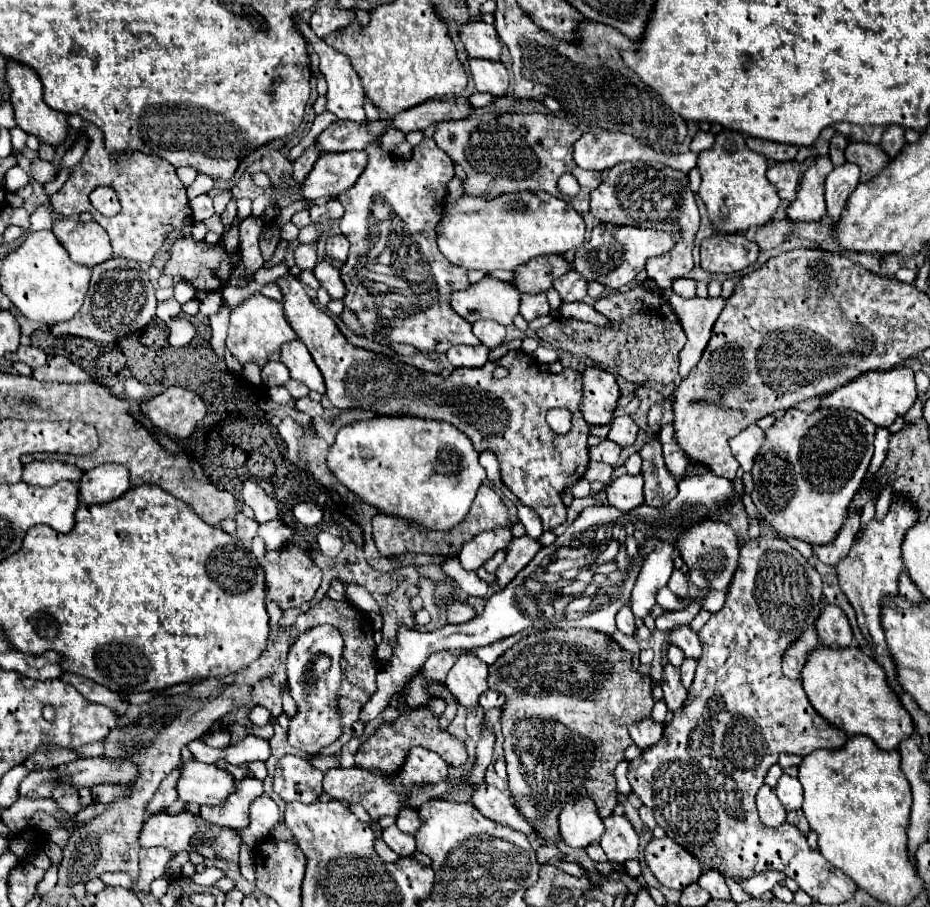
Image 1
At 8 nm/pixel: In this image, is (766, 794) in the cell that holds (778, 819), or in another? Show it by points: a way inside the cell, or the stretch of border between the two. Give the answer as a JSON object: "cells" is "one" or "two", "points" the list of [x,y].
{"cells":"one","points":[[776,806]]}

